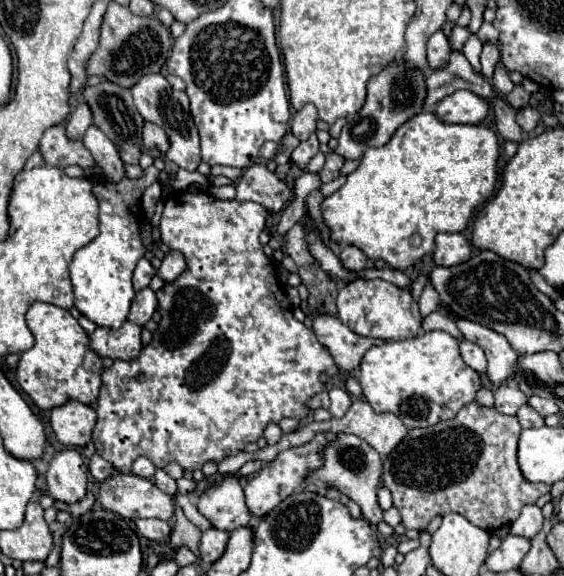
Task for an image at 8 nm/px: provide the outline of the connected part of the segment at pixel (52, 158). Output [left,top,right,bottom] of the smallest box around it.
[39,125,95,169]

